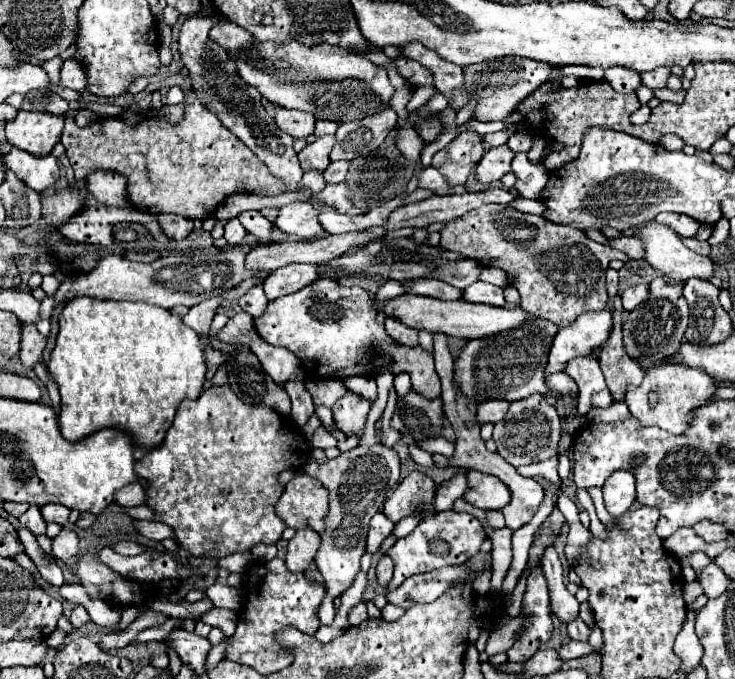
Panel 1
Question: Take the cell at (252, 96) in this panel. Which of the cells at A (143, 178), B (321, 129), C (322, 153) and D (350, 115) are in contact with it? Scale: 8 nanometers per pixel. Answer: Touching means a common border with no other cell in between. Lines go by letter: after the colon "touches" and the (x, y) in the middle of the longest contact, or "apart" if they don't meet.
A: touches (239, 139)
B: apart
C: touches (299, 162)
D: touches (235, 62)

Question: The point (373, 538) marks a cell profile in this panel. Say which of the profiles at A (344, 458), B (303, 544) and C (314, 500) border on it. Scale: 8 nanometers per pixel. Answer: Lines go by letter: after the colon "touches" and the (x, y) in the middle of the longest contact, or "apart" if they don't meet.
A: touches (367, 531)
B: apart
C: apart

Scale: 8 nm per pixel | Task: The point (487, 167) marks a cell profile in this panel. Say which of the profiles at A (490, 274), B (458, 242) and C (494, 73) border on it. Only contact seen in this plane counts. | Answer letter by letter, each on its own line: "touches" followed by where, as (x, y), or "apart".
A: apart
B: apart
C: apart

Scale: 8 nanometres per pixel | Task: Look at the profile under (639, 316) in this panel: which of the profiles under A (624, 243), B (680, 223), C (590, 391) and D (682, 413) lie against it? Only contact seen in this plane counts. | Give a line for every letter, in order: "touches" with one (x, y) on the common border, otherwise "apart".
A: apart
B: apart
C: apart
D: touches (653, 365)

